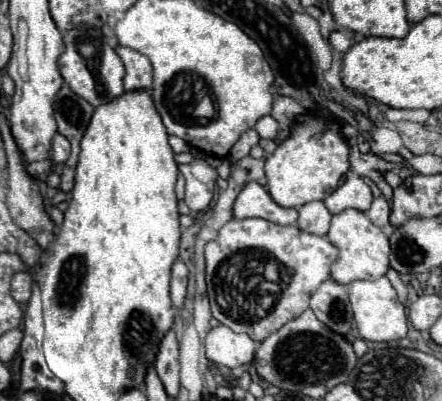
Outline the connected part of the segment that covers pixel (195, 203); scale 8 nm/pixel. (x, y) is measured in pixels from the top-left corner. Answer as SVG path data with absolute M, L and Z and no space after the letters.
M180 165L180 171L186 177L186 197L184 197L186 205L190 207L192 213L206 211L214 195L212 187L200 181L196 175L192 175L192 165Z

